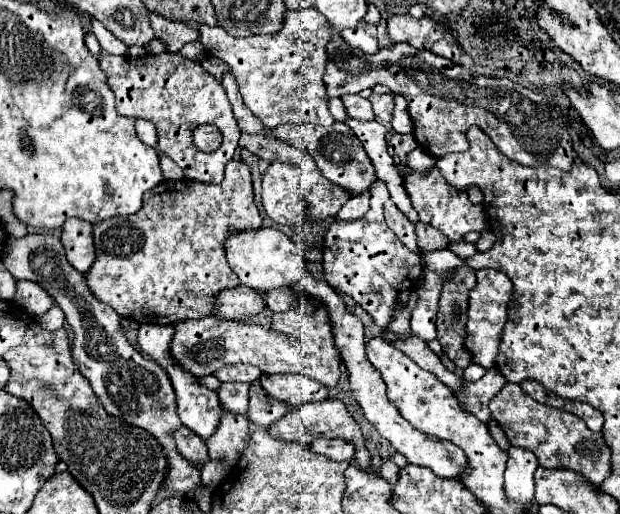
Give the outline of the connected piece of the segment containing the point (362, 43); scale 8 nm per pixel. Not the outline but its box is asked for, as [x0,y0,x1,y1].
[342,27,378,53]

